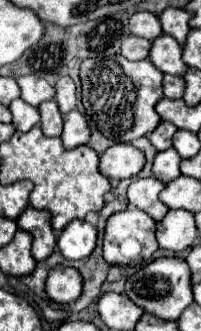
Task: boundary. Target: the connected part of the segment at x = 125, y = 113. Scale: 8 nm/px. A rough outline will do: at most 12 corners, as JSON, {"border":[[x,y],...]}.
{"border":[[124,56],[84,60],[82,104],[114,142],[150,134],[162,72]]}

